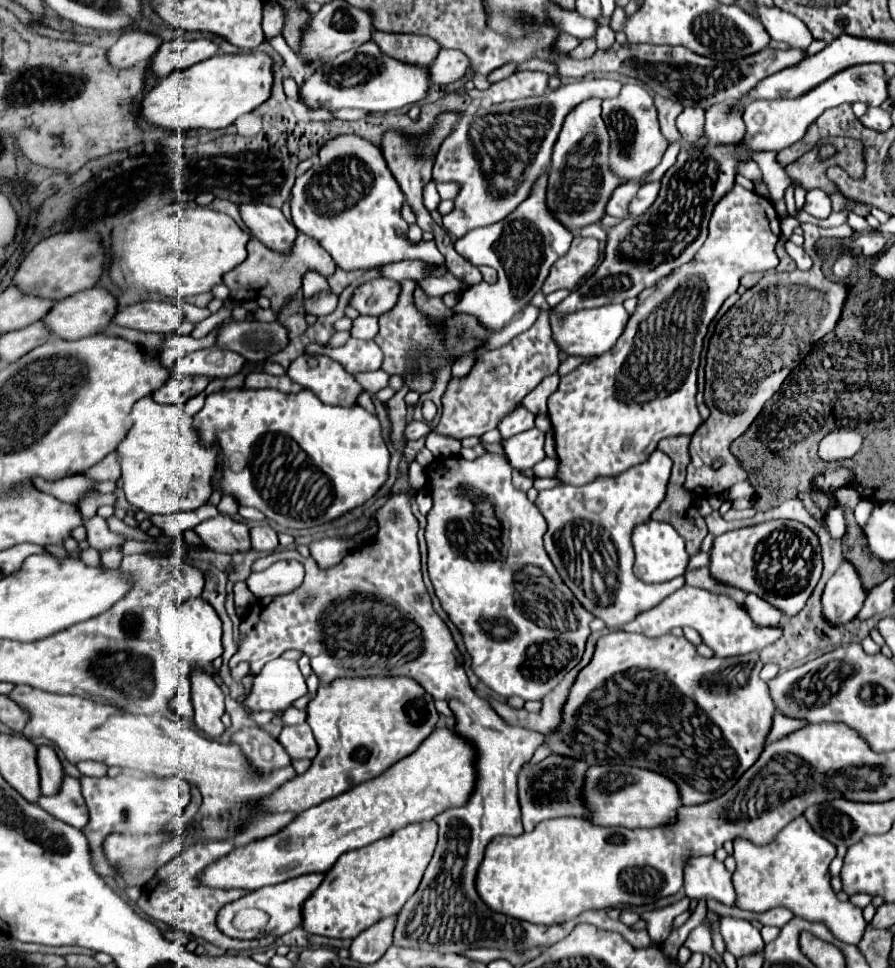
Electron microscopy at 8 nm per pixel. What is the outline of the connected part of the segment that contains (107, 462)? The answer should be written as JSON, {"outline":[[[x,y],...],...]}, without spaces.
{"outline":[[[110,452],[102,462],[98,462],[96,466],[92,466],[88,472],[84,472],[84,476],[96,480],[96,482],[104,482],[104,480],[118,480],[120,478],[120,462],[116,458],[116,452]]]}

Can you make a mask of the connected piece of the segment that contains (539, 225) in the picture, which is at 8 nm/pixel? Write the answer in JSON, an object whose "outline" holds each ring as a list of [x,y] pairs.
{"outline":[[[546,176],[536,182],[536,190],[532,190],[530,198],[522,202],[520,208],[516,208],[508,218],[476,228],[454,242],[456,250],[462,256],[470,258],[494,258],[494,268],[498,270],[496,284],[480,282],[478,286],[470,286],[460,294],[460,302],[452,308],[456,314],[470,314],[476,316],[480,326],[484,326],[490,332],[502,330],[520,310],[524,310],[536,292],[540,292],[550,268],[554,262],[562,256],[566,256],[572,232],[564,230],[560,222],[548,214],[548,208],[544,206],[544,194],[546,194]]]}

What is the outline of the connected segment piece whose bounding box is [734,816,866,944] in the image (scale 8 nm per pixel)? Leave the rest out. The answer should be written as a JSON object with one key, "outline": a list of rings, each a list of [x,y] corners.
{"outline":[[[802,816],[790,822],[776,840],[766,846],[752,846],[752,842],[744,838],[734,840],[736,906],[750,912],[784,906],[798,918],[826,924],[840,942],[858,944],[866,930],[866,920],[858,906],[836,898],[828,874],[828,866],[834,856],[836,848],[828,840],[820,838]]]}

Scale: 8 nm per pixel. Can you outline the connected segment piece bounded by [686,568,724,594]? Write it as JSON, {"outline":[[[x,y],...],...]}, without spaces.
{"outline":[[[700,568],[700,570],[688,572],[688,574],[686,574],[686,584],[690,584],[690,586],[698,586],[698,588],[704,588],[704,590],[708,590],[708,592],[712,592],[712,594],[716,594],[716,592],[724,586],[724,584],[718,584],[718,582],[710,576],[708,568]]]}

